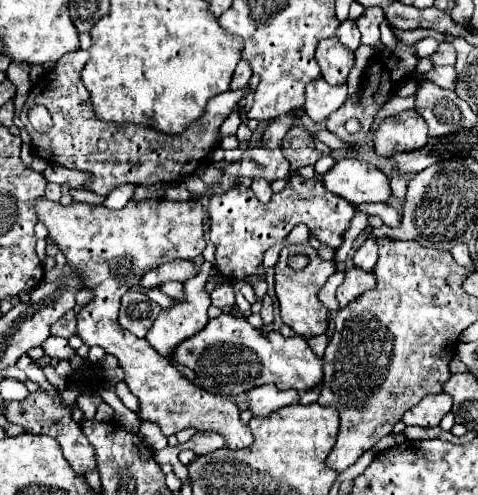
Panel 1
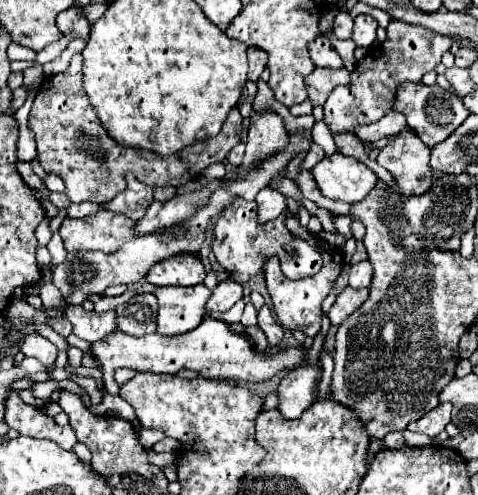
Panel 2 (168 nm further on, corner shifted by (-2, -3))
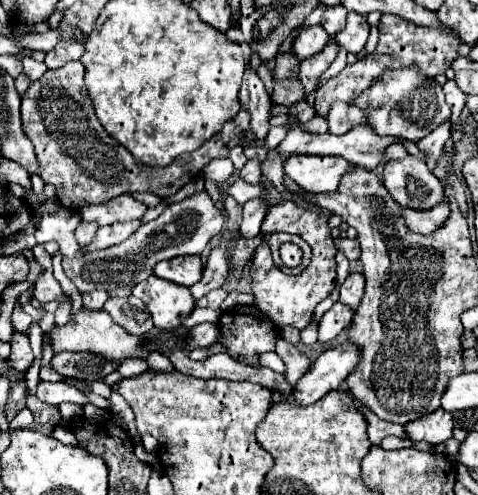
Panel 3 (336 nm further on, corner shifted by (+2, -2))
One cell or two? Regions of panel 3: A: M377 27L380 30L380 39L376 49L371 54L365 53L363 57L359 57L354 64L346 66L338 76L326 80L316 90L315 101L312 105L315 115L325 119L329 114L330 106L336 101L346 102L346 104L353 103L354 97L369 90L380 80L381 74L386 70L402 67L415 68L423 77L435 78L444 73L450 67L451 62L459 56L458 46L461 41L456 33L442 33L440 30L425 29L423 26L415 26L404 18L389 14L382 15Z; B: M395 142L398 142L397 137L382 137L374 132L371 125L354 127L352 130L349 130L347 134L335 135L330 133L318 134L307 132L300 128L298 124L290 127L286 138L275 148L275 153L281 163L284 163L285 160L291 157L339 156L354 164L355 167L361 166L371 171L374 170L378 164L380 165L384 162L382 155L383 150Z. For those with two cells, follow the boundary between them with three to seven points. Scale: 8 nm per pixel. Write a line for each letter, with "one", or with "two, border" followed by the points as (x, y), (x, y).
A: one
B: one

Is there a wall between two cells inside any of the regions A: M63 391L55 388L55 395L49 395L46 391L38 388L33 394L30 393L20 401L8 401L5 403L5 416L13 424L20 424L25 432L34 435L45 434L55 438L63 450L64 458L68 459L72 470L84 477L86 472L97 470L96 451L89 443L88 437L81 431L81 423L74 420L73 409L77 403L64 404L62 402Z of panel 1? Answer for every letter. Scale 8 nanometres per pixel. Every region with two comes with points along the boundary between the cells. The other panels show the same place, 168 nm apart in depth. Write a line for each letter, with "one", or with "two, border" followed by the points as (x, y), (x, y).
A: one

